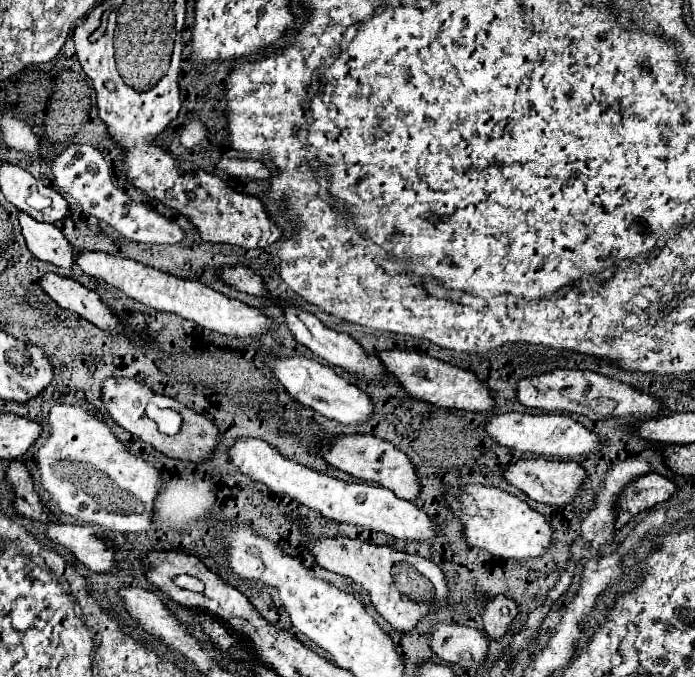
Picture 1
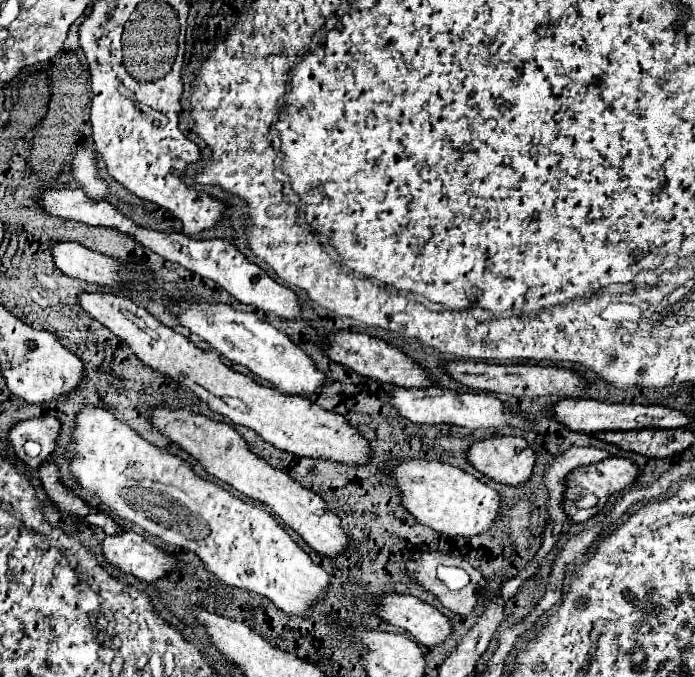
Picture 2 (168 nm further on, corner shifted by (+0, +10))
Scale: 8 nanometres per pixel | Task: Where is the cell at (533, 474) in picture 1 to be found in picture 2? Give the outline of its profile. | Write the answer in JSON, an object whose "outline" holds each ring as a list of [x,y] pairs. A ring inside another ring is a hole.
{"outline":[[[492,435],[482,441],[474,441],[466,459],[476,471],[504,485],[524,483],[536,461],[528,443],[522,437],[512,435]]]}

